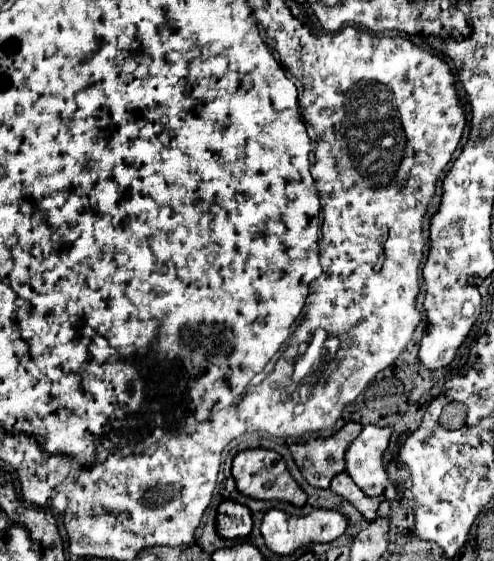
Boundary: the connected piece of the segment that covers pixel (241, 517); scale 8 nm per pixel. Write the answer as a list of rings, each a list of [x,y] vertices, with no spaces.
[[[226,500],[218,506],[216,524],[222,538],[242,538],[248,536],[252,530],[252,514],[244,504]]]

